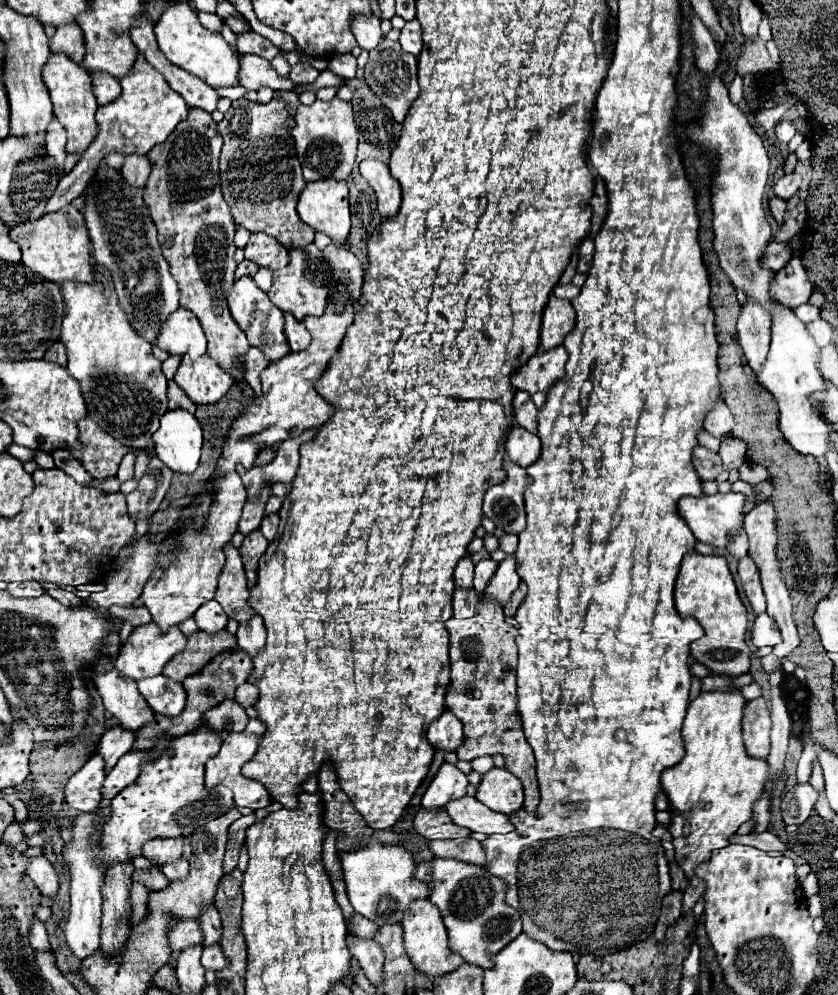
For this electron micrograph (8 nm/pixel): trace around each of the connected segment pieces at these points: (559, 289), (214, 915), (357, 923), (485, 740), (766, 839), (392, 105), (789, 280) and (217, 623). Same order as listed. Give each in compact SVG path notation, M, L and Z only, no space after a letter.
M558 284L558 286L554 288L554 296L558 296L558 298L572 300L572 298L576 298L578 294L580 294L580 288L574 286L574 284Z
M208 906L204 910L204 914L198 918L200 926L202 926L202 932L206 936L204 944L220 944L220 932L222 932L222 924L220 924L220 916L218 916L218 910L214 906Z
M354 912L348 920L348 930L352 934L356 934L358 938L374 938L374 934L378 930L378 924L374 924L372 920L368 920L368 918Z
M482 596L480 608L472 618L446 620L450 632L450 684L446 690L446 708L464 724L464 744L456 750L460 760L500 754L510 770L524 786L524 808L536 810L540 802L536 762L530 744L524 738L520 714L516 708L516 636L518 630L504 622L500 604Z
M762 832L762 834L746 834L746 836L732 836L732 840L730 842L736 842L736 844L750 844L750 846L756 846L756 848L760 848L760 850L764 850L764 852L772 852L772 850L776 850L776 852L782 852L782 854L788 854L788 846L778 838L778 836L774 836L772 832Z
M384 38L374 50L370 50L370 60L364 66L364 80L366 84L372 88L372 92L384 102L386 108L390 108L392 116L396 122L404 122L408 108L412 106L412 102L418 98L420 94L420 86L418 86L418 78L416 78L416 58L410 56L408 52L402 52L398 42L392 42L388 38Z
M794 256L780 272L776 272L770 284L770 294L774 302L786 308L796 308L800 304L806 304L812 290L814 288L808 282L806 270L798 256Z
M208 600L200 606L200 610L194 614L194 620L198 624L198 630L204 630L208 634L216 634L226 628L228 616L224 614L222 606L216 600Z

